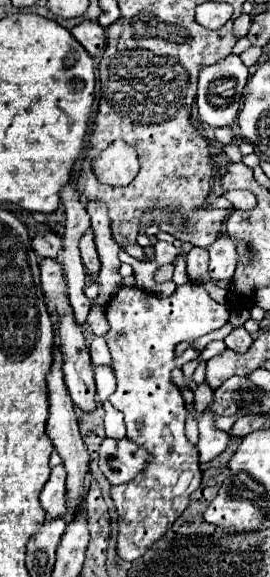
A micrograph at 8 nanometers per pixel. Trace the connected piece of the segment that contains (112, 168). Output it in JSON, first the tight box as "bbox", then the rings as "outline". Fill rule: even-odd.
{"bbox":[91,141,139,186],"outline":[[[125,141],[109,145],[91,165],[98,180],[111,186],[129,185],[139,171],[137,153]]]}

